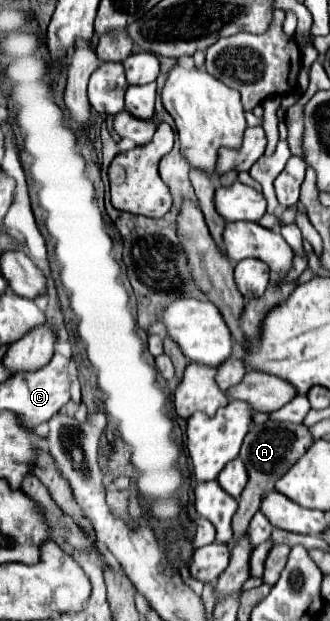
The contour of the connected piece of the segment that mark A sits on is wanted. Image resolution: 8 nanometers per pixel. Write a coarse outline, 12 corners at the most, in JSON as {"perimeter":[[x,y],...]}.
{"perimeter":[[303,424],[253,426],[239,458],[249,482],[233,516],[233,548],[261,496],[305,454]]}

